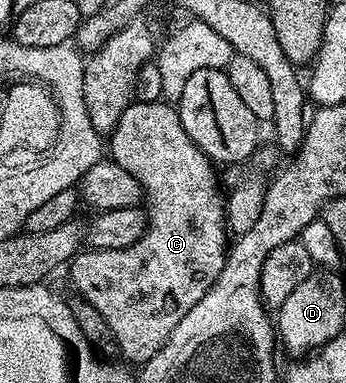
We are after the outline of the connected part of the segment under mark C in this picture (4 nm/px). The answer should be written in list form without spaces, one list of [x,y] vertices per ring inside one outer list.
[[[160,100],[151,103],[134,101],[129,108],[125,108],[125,112],[121,112],[121,120],[117,120],[117,128],[113,128],[109,135],[109,158],[110,161],[121,164],[121,168],[125,168],[125,172],[129,172],[129,176],[133,176],[142,184],[147,211],[147,231],[141,236],[141,240],[137,240],[137,244],[129,244],[129,248],[117,248],[116,250],[88,249],[86,252],[76,254],[69,263],[69,271],[71,270],[71,282],[75,285],[76,292],[83,297],[80,299],[85,300],[86,305],[97,308],[97,312],[101,312],[101,316],[105,316],[105,324],[109,324],[111,335],[115,337],[118,353],[120,355],[123,353],[128,358],[128,360],[126,359],[128,363],[142,364],[153,356],[157,356],[157,352],[161,352],[161,348],[169,340],[173,328],[177,328],[177,324],[181,324],[181,320],[185,320],[185,312],[189,312],[189,308],[193,308],[193,304],[201,301],[205,292],[215,288],[215,282],[218,278],[224,277],[229,257],[229,242],[227,246],[229,231],[225,217],[225,198],[223,194],[222,196],[219,195],[219,182],[215,179],[216,167],[211,159],[205,156],[205,152],[201,152],[201,148],[197,148],[197,144],[193,144],[193,140],[189,140],[189,136],[179,119],[178,109],[166,101]]]

